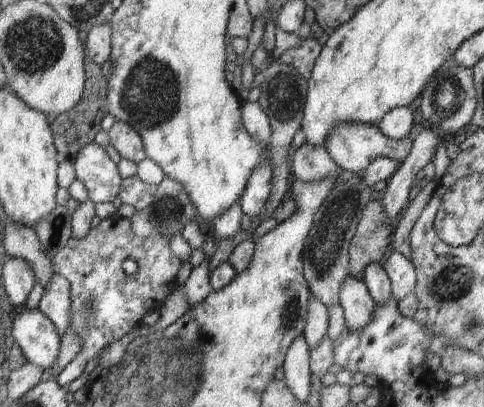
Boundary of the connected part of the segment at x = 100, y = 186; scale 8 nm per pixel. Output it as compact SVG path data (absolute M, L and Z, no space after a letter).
M95 141L89 143L71 157L70 161L74 166L75 176L84 184L95 205L114 201L123 179L117 165L103 147Z

